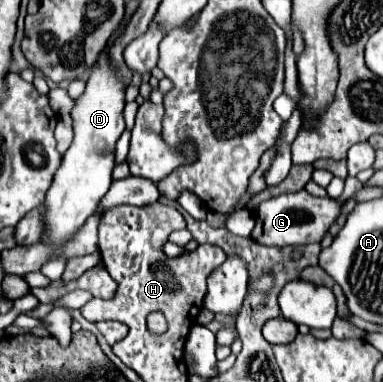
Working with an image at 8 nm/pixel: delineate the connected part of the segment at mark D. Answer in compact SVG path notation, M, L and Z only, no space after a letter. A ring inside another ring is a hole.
M106 47L102 51L102 57L98 65L92 67L90 79L86 83L84 95L76 101L76 107L72 111L74 119L74 143L70 149L64 153L62 165L54 175L52 187L46 193L44 199L44 213L42 213L42 223L44 223L44 235L42 241L52 249L48 261L42 265L40 273L46 275L50 281L58 281L66 269L66 257L58 253L58 249L74 237L86 219L96 213L100 197L108 191L112 183L112 169L114 169L114 145L118 137L124 131L124 85L114 77L112 65L110 65L110 55Z

